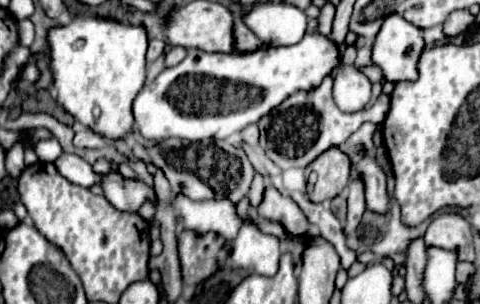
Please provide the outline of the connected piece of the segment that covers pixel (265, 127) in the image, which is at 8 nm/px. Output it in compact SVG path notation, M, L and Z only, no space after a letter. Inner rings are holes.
M325 76L321 86L309 92L295 92L287 100L283 100L269 116L259 120L261 130L261 146L267 150L269 158L281 168L305 168L309 162L313 162L321 152L341 146L363 122L383 122L387 110L389 110L389 96L381 94L379 100L369 110L359 110L353 114L341 112L333 100L331 94L333 78ZM385 110L385 114L381 114Z

